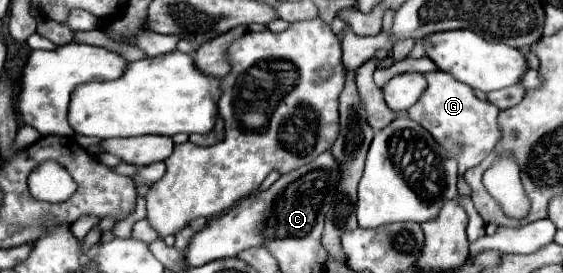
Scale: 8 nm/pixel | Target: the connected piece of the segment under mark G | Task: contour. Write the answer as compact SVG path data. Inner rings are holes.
M443 71L427 73L427 91L421 95L419 103L409 109L409 117L415 119L419 125L423 125L433 139L453 157L457 159L459 171L457 175L461 177L467 169L477 167L499 143L501 139L501 129L497 123L499 109L491 105L489 101L481 101L475 97L473 89L451 75Z

